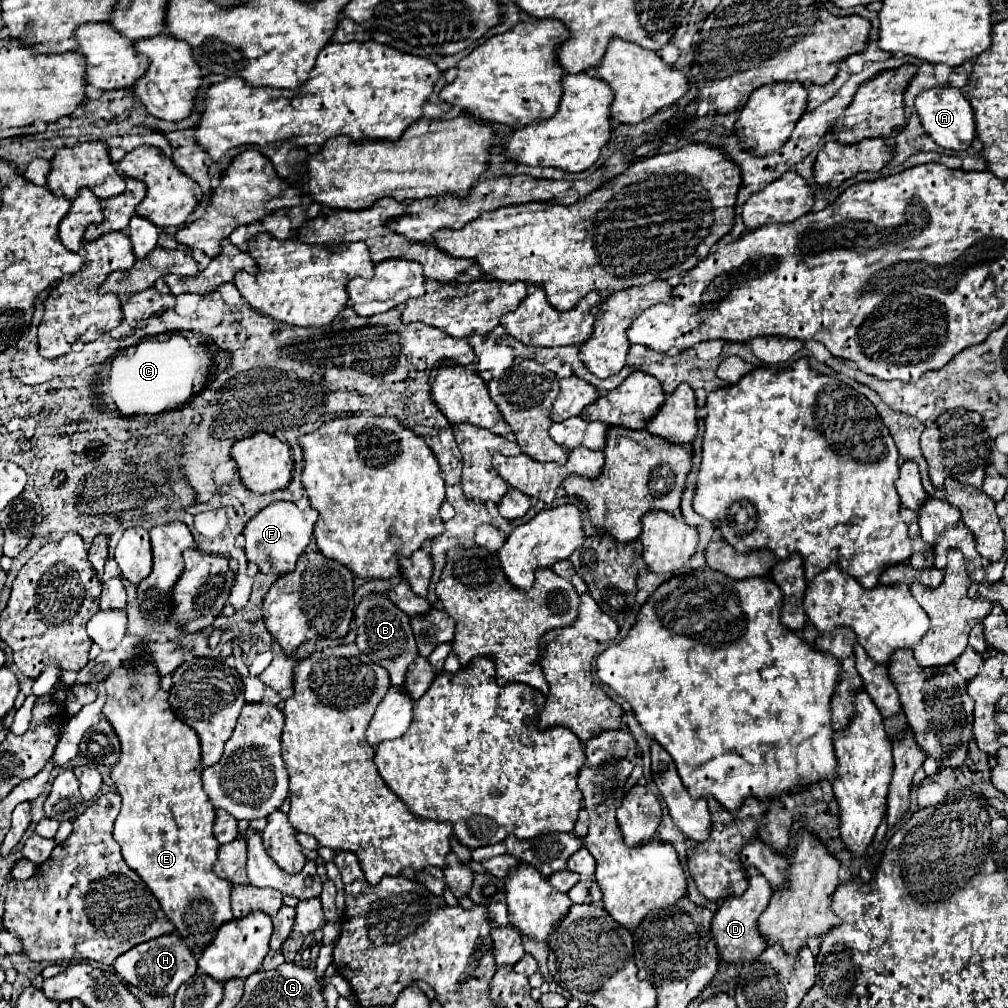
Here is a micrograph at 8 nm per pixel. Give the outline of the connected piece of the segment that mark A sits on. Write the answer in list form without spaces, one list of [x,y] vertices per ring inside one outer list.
[[[946,85],[946,87],[932,87],[932,89],[924,89],[916,95],[914,99],[914,107],[916,113],[920,117],[920,123],[924,127],[924,131],[944,149],[954,149],[954,151],[962,151],[968,149],[970,143],[976,137],[976,127],[974,127],[974,115],[972,115],[972,107],[970,101],[962,95],[962,91],[954,85]]]

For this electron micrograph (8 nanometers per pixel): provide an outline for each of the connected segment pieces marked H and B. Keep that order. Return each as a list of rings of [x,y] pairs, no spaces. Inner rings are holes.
[[[178,933],[160,935],[156,939],[144,941],[130,951],[122,953],[114,963],[116,973],[126,979],[130,985],[138,987],[140,991],[156,997],[174,997],[178,987],[188,981],[196,973],[196,959],[192,957],[190,949],[178,937]]]
[[[370,593],[362,597],[358,607],[354,609],[354,623],[356,623],[356,645],[358,649],[370,657],[372,663],[382,665],[392,679],[392,685],[402,685],[406,679],[408,665],[416,659],[418,649],[414,643],[410,617],[400,611],[386,595]]]

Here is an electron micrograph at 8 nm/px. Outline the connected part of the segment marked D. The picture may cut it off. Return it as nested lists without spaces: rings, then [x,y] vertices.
[[[748,869],[748,879],[750,879],[750,885],[744,891],[744,895],[724,899],[724,903],[716,911],[716,915],[712,919],[712,927],[710,927],[712,939],[716,941],[716,947],[718,947],[718,957],[720,957],[720,961],[724,961],[728,965],[752,961],[752,957],[758,957],[766,949],[764,941],[760,941],[760,933],[756,933],[756,921],[762,915],[762,911],[768,907],[772,889],[768,887],[768,881],[764,877],[760,877],[760,873],[756,873],[756,869]]]

